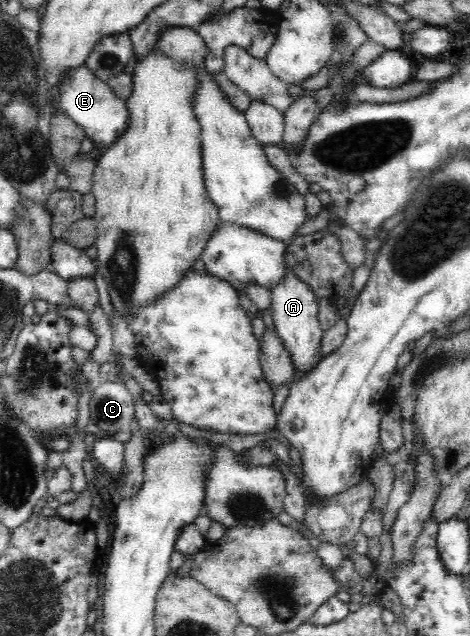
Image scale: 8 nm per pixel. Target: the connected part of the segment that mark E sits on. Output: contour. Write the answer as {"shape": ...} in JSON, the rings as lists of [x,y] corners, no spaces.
{"shape":[[[86,65],[70,71],[60,85],[60,109],[83,130],[85,137],[93,142],[93,149],[99,150],[98,158],[94,160],[95,165],[102,153],[124,135],[130,121],[126,102],[117,97],[108,83],[97,79]]]}

